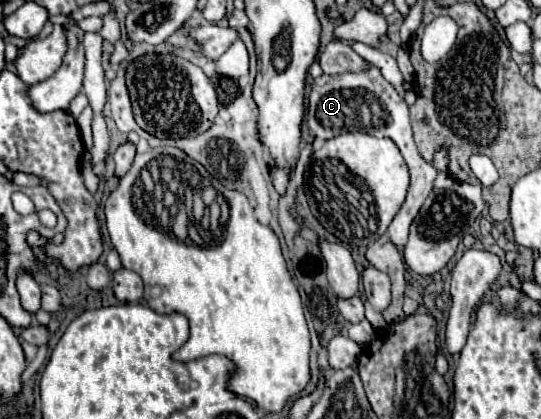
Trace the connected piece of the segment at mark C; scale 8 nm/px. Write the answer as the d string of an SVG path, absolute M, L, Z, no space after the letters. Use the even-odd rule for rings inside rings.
M372 64L366 72L360 72L360 74L352 74L352 72L336 74L336 76L322 74L312 84L308 128L310 128L312 136L320 138L320 140L330 140L344 132L366 132L372 136L386 136L396 142L396 146L400 148L400 152L410 168L410 190L408 190L406 202L402 204L400 212L390 222L388 234L390 234L390 240L396 244L396 248L402 250L408 240L408 228L410 228L414 216L418 214L420 206L424 204L426 196L432 192L432 186L434 186L434 180L438 174L438 170L420 156L420 152L414 144L412 128L410 128L410 112L408 112L408 104L404 102L404 98L396 92L396 88L390 82L384 80L380 70Z

